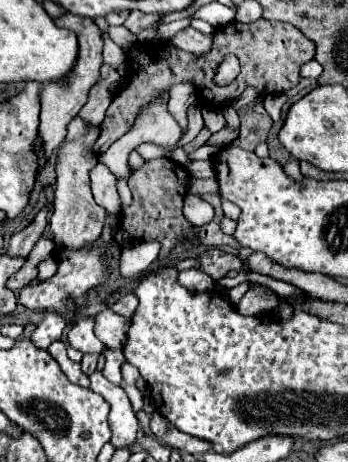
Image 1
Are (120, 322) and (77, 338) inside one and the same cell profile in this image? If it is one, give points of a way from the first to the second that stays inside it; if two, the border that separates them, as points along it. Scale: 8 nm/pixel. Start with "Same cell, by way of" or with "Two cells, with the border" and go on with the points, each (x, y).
Two cells, with the border (93, 316), (94, 333), (98, 336), (98, 339), (102, 341), (105, 347)

